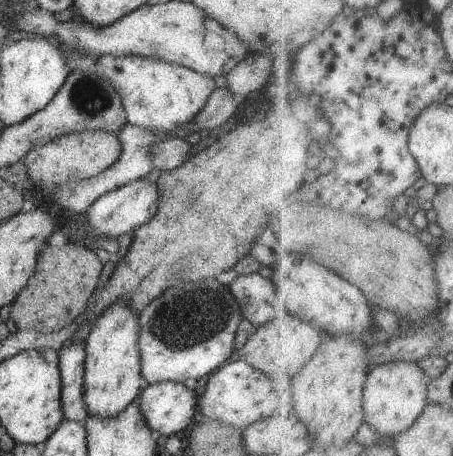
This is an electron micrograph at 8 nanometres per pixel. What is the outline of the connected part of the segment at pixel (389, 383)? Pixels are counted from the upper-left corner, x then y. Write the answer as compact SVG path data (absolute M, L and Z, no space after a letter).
M394 361L375 367L370 372L366 384L366 423L377 432L378 436L395 437L410 431L431 402L429 391L432 380L418 362L414 361Z

